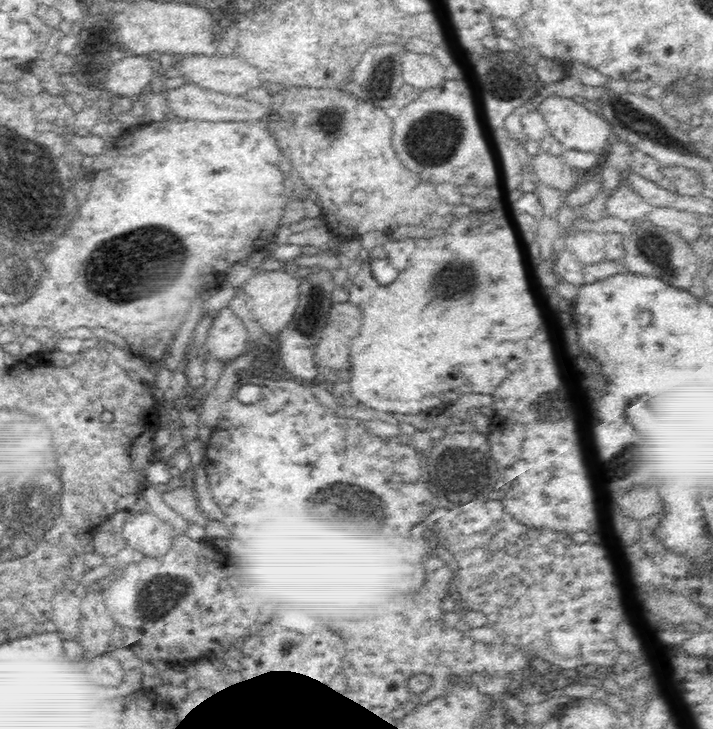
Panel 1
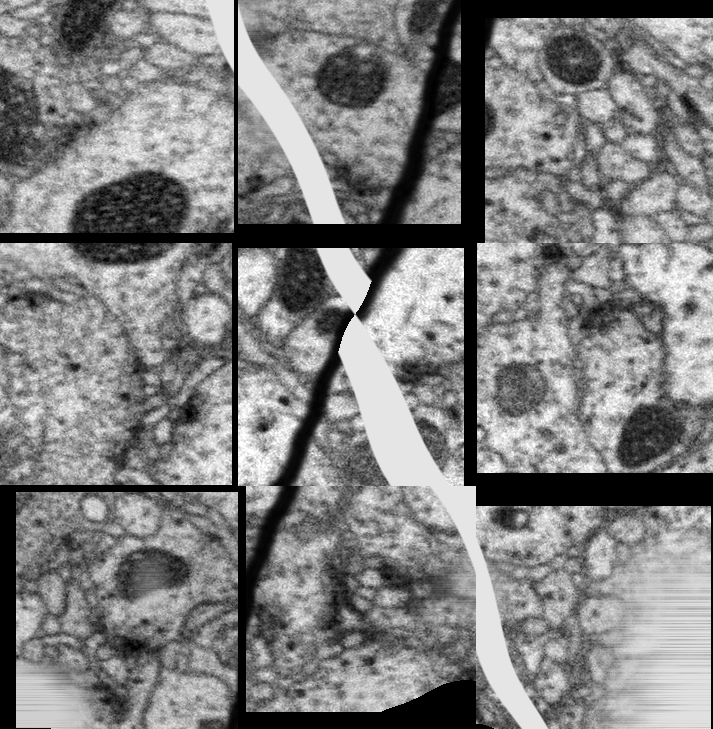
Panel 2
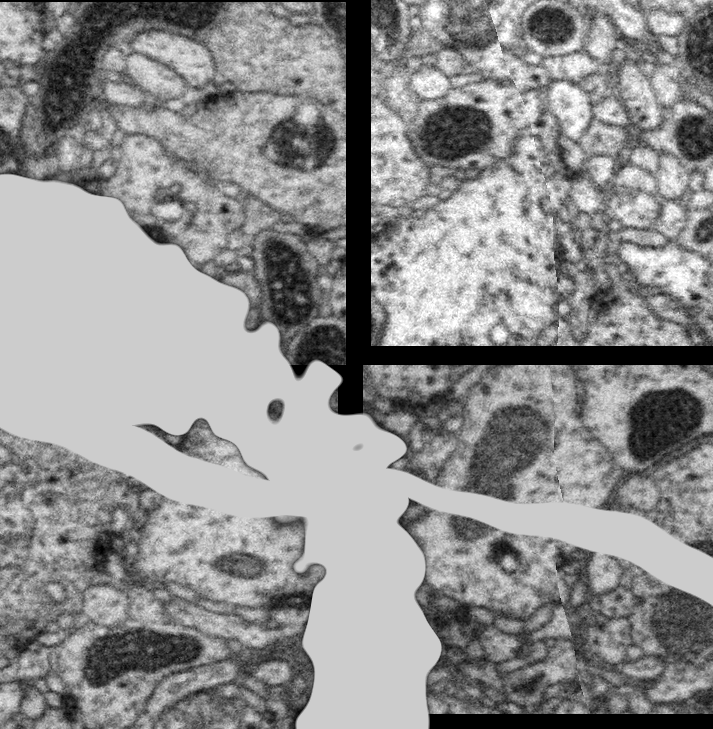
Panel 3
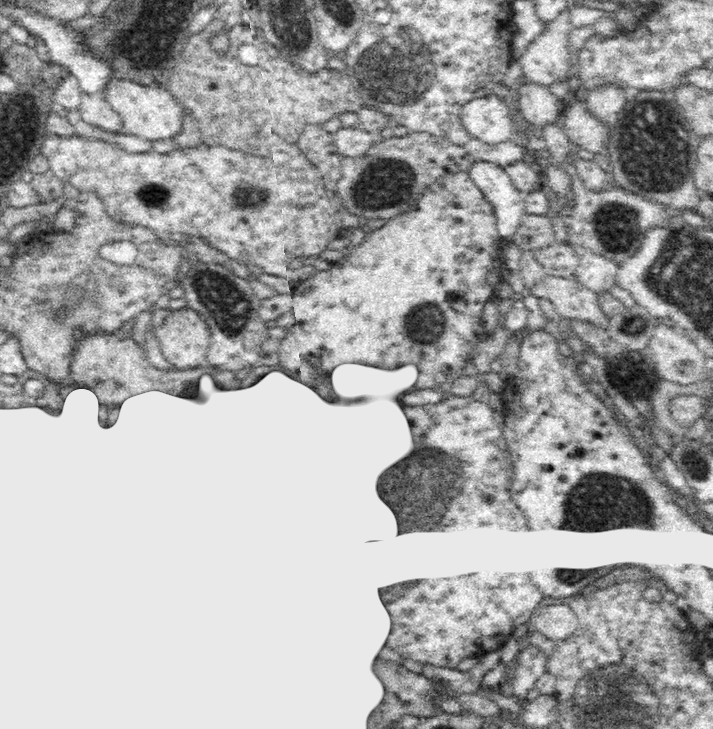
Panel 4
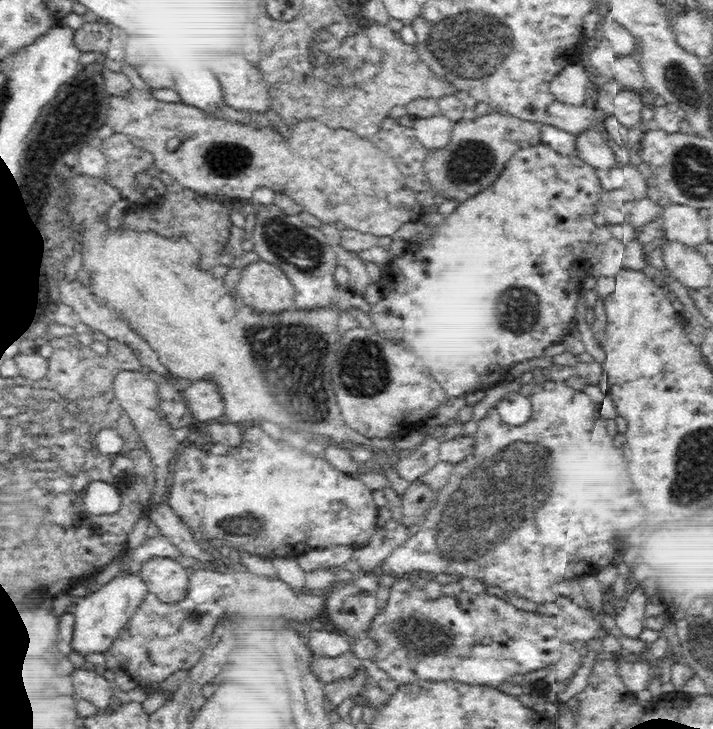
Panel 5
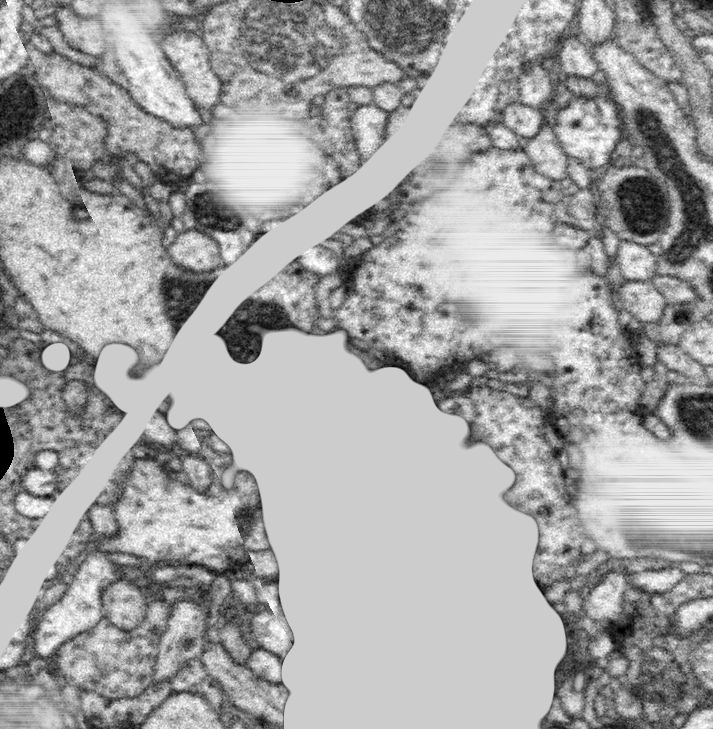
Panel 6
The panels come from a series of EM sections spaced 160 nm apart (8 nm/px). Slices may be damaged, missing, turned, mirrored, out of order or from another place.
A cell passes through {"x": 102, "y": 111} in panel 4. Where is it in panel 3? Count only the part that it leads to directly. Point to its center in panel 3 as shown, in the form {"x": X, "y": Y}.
{"x": 150, "y": 75}

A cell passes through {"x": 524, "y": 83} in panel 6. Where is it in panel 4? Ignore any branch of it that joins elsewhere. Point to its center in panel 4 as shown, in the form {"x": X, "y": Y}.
{"x": 489, "y": 119}

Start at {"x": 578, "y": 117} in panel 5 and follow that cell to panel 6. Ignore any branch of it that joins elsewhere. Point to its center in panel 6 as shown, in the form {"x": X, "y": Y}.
{"x": 528, "y": 122}

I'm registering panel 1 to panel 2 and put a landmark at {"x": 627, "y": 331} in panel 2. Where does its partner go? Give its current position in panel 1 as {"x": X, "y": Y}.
{"x": 587, "y": 368}

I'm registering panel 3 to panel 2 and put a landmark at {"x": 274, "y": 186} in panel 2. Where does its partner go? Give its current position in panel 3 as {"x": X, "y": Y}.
{"x": 263, "y": 244}

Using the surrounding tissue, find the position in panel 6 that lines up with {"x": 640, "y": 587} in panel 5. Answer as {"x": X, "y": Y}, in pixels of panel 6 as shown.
{"x": 582, "y": 625}

